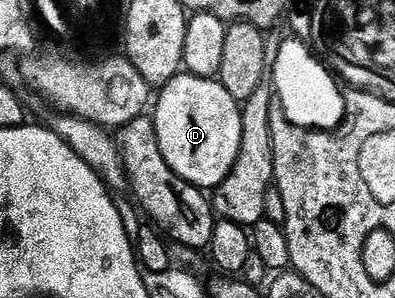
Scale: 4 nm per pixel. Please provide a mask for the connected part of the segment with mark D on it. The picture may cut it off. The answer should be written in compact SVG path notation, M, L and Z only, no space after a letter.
M180 72L172 82L158 91L157 101L154 103L153 121L157 140L161 144L161 156L189 184L199 187L204 192L214 191L216 186L229 176L233 164L237 160L237 152L241 148L241 116L240 103L235 101L229 92L215 78L202 78L196 74Z

